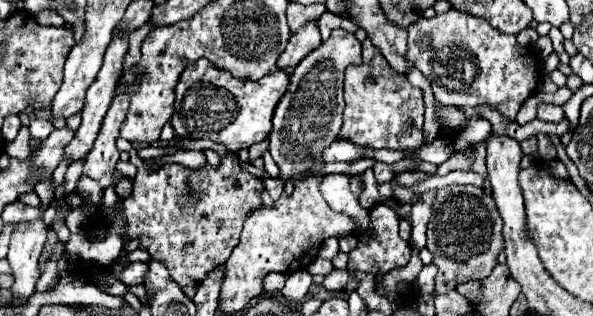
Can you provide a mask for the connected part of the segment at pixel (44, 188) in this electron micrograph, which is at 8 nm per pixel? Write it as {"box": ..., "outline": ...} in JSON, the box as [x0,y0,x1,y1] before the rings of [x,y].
{"box":[34,177,54,207],"outline":[[[48,177],[48,179],[44,179],[44,181],[40,181],[38,185],[36,185],[36,189],[34,189],[36,193],[38,193],[38,197],[42,199],[42,207],[46,207],[52,199],[54,199],[54,179],[52,177]]]}

